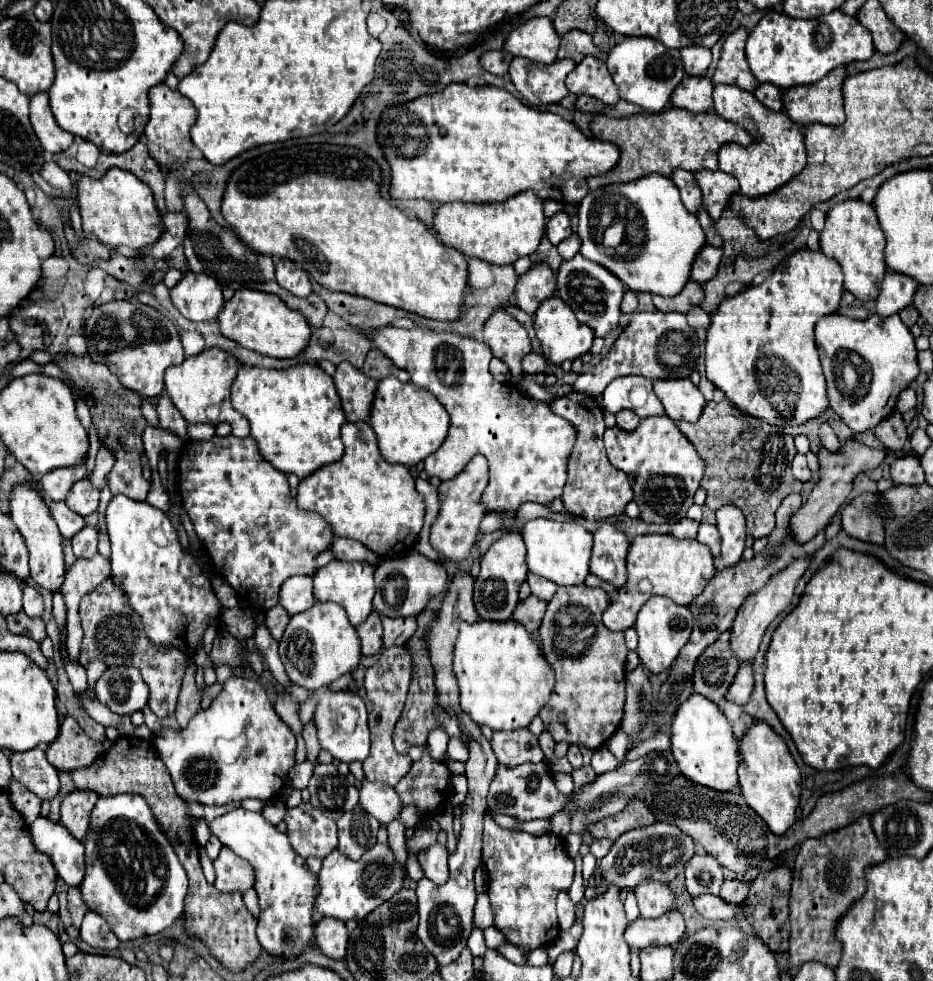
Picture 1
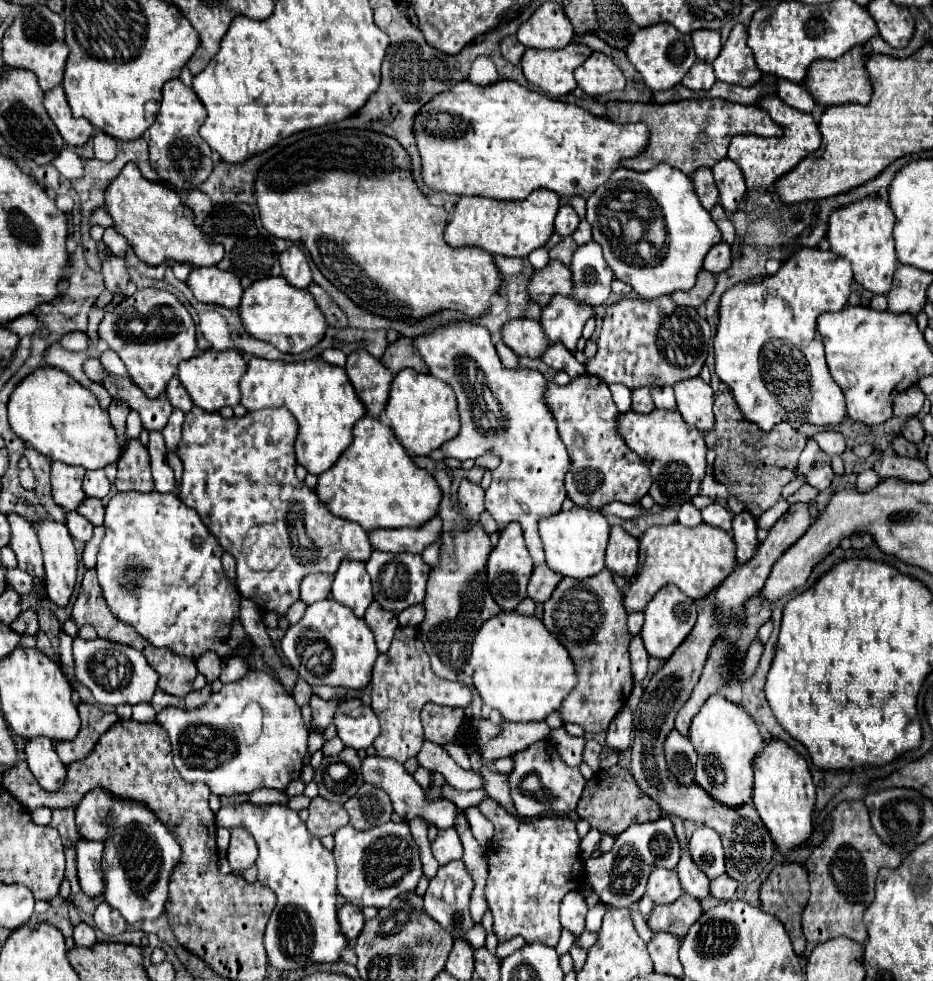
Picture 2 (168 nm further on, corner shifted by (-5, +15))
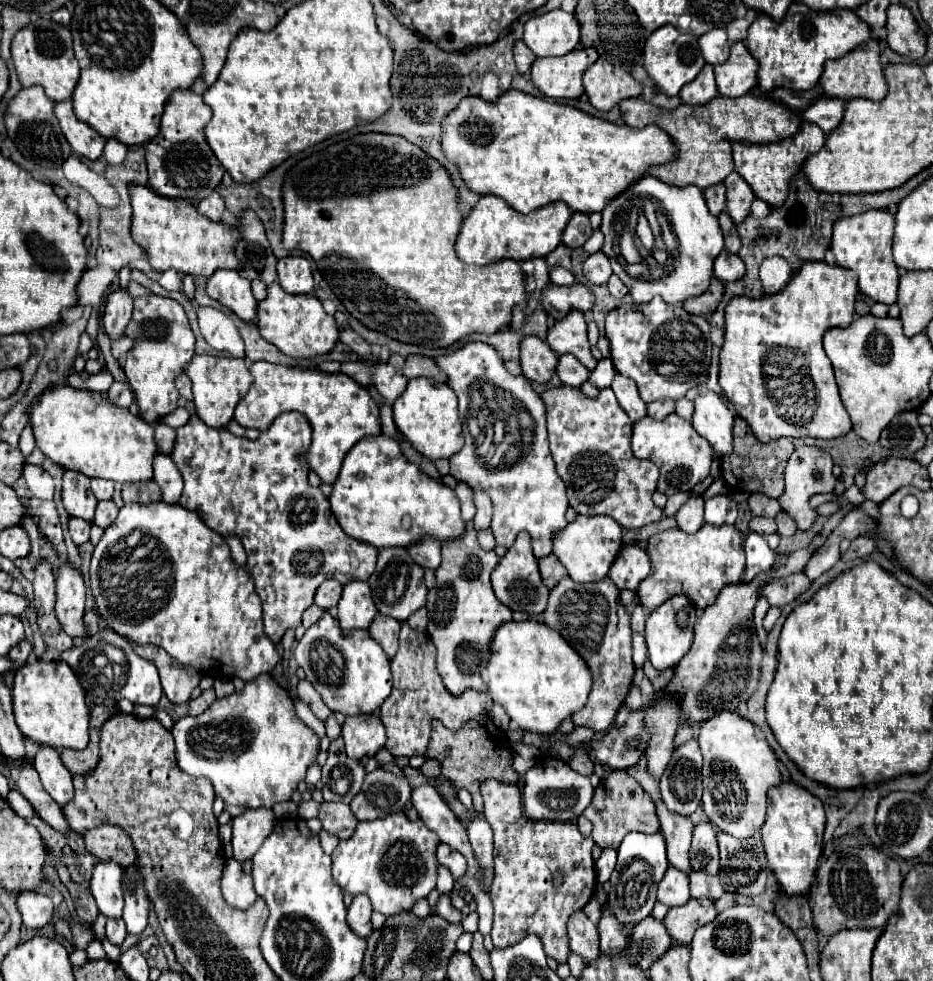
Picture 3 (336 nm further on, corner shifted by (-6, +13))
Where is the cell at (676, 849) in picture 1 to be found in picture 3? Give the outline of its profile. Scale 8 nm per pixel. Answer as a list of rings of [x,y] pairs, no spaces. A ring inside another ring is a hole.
[[[629,832],[621,846],[619,846],[619,858],[617,866],[611,874],[611,890],[607,894],[607,906],[615,914],[615,918],[623,924],[641,922],[649,916],[651,908],[655,906],[655,892],[657,882],[667,872],[667,848],[665,848],[665,836],[661,832],[655,834],[643,834],[643,832]]]

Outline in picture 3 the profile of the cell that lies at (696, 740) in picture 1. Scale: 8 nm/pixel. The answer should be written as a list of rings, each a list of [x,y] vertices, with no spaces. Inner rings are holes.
[[[723,710],[699,724],[699,748],[703,754],[703,810],[719,830],[745,838],[765,822],[767,788],[781,782],[777,758],[757,728],[735,710]]]

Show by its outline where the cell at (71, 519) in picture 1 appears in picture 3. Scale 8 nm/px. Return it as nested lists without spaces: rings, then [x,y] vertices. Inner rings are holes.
[[[105,500],[105,502],[99,502],[97,508],[95,508],[95,516],[93,516],[93,524],[97,524],[99,528],[107,528],[115,516],[117,516],[117,506],[113,500]]]

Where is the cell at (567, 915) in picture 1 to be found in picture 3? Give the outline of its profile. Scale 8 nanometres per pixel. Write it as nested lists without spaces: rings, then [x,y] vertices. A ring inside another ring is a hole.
[[[575,910],[567,920],[569,946],[575,954],[583,956],[585,962],[599,956],[599,934],[593,922],[585,916],[583,910]]]

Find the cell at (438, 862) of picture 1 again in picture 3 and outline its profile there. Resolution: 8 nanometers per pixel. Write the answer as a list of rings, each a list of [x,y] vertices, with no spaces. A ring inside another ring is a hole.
[[[439,844],[437,846],[437,862],[447,866],[453,874],[453,878],[457,880],[459,876],[465,874],[465,868],[467,868],[467,862],[465,862],[465,856],[461,852],[457,852],[455,848],[451,848],[449,844]]]

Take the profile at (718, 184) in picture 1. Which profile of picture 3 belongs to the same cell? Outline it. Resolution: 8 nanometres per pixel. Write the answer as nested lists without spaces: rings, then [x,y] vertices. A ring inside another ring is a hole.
[[[731,172],[729,178],[725,178],[725,188],[727,188],[727,212],[733,218],[733,222],[743,222],[745,216],[749,214],[751,200],[755,198],[753,190],[749,190],[749,184],[737,174]]]

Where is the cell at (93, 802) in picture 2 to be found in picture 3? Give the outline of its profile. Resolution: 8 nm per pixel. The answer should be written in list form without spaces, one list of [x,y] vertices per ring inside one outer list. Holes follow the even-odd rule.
[[[101,824],[91,830],[85,830],[83,834],[85,846],[91,854],[97,858],[111,858],[117,864],[125,866],[125,862],[133,862],[135,848],[125,830],[115,824]]]

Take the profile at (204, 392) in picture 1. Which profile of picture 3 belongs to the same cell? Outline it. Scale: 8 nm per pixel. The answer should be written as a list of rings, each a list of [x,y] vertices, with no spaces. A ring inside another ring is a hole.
[[[193,356],[193,360],[185,366],[185,374],[193,382],[193,402],[197,416],[207,426],[227,426],[233,418],[233,410],[237,402],[247,394],[253,376],[243,358],[219,358],[219,356]]]

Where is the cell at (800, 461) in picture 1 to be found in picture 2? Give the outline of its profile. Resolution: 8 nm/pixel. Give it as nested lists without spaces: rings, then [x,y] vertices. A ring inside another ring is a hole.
[[[808,438],[806,448],[802,450],[802,454],[798,458],[796,472],[798,472],[798,476],[804,476],[806,482],[818,490],[826,490],[834,480],[830,456],[824,454],[812,438]]]

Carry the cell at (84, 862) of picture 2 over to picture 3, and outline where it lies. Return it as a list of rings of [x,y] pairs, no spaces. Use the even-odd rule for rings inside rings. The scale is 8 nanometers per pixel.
[[[97,860],[91,874],[91,894],[107,918],[121,916],[121,866],[111,860]]]

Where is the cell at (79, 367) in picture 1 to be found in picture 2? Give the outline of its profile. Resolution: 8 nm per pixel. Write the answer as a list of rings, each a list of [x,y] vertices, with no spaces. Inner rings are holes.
[[[138,440],[130,442],[122,458],[118,460],[116,488],[120,492],[128,492],[128,490],[152,492],[154,490],[154,480],[150,472],[150,456],[146,446],[142,446]]]

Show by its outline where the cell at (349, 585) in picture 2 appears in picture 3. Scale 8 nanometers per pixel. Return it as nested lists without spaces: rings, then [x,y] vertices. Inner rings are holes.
[[[351,580],[343,586],[343,594],[339,600],[339,622],[343,630],[353,628],[369,628],[377,614],[377,608],[371,600],[371,590],[367,582]]]

